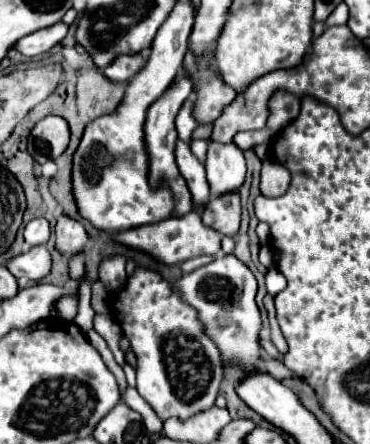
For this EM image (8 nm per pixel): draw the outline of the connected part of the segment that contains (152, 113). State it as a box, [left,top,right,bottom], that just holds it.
[145,73,193,215]

